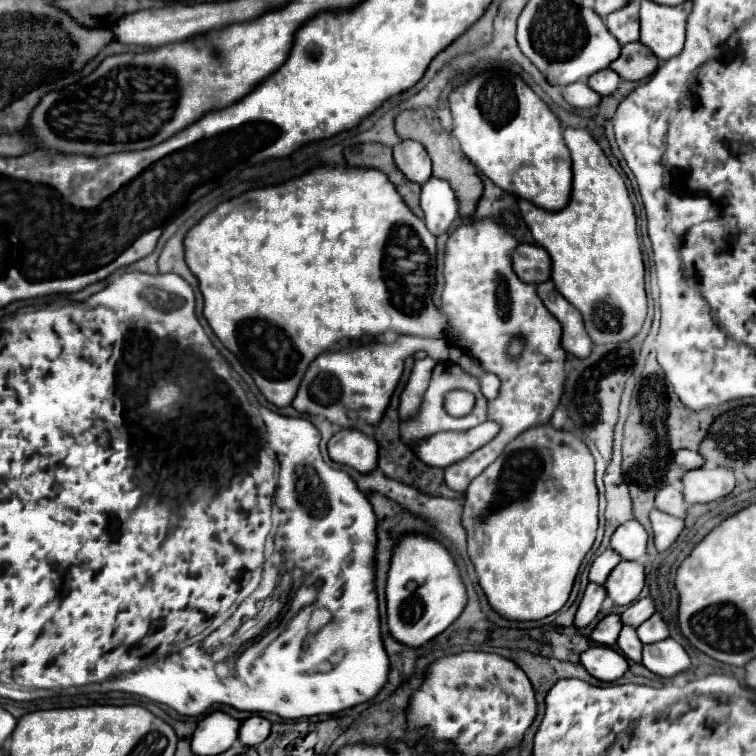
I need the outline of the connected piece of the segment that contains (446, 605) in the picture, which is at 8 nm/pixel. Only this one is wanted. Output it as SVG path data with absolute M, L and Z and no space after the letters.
M405 536L397 544L387 578L387 618L395 640L421 646L441 634L465 608L467 592L453 556L435 540Z

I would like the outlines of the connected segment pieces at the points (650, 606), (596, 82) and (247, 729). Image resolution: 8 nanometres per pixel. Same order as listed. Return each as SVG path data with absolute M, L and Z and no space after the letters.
M651 596L647 598L641 598L637 602L633 602L623 614L621 614L621 620L623 624L629 624L629 626L641 626L645 620L649 620L651 616L655 614L655 600Z
M605 68L601 72L595 72L595 76L591 76L587 80L587 84L599 94L599 96L611 96L617 88L619 88L619 82L621 78L611 70L611 68Z
M253 716L253 718L247 718L243 720L241 724L241 730L239 730L239 740L243 744L261 744L271 732L271 722L263 716Z

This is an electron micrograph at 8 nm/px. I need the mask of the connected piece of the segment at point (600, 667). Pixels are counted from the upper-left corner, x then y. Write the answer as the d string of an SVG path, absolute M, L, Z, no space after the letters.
M591 646L581 654L581 664L585 670L601 680L601 682L613 682L621 678L627 670L627 660L625 656L609 646Z

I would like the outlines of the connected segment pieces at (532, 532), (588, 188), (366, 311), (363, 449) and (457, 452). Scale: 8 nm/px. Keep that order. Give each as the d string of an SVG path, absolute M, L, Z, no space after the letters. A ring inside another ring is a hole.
M549 424L523 432L469 484L461 522L467 532L467 554L475 566L479 586L497 614L507 620L529 622L559 612L569 600L577 570L591 550L597 532L595 464L589 448L571 432L553 430Z
M565 128L563 138L573 158L573 192L569 206L559 212L547 212L537 206L531 206L525 200L519 200L521 216L529 226L533 240L549 252L553 260L551 280L555 282L555 288L565 296L565 300L571 302L581 312L587 334L591 336L593 344L625 342L631 340L635 334L639 334L647 318L647 296L643 288L645 264L639 248L633 204L629 200L621 174L611 166L601 146L589 136L589 132L577 128Z
M321 166L311 170L305 176L293 178L279 186L269 186L257 190L257 200L253 206L247 204L253 200L251 196L235 198L229 202L219 204L211 214L207 214L199 224L195 224L187 232L185 240L185 260L191 272L199 280L199 288L205 298L205 320L217 334L217 338L231 350L241 362L243 368L251 374L261 394L275 406L289 406L299 390L299 384L309 368L309 364L321 354L333 348L343 338L359 340L361 336L381 336L387 330L395 334L409 334L409 336L423 336L423 338L447 338L449 322L447 316L433 304L433 290L435 290L435 270L437 270L437 246L435 236L427 230L425 222L417 218L401 200L395 186L379 172L379 170L365 170L365 168L343 168L343 166ZM383 260L411 260L411 264L383 264Z
M339 430L329 440L329 458L357 472L371 474L377 468L377 444L359 430Z
M485 420L483 424L467 430L467 432L439 432L423 444L415 446L413 452L423 460L425 464L437 466L437 468L447 468L455 462L465 460L471 452L477 448L483 448L489 444L499 432L499 424Z

